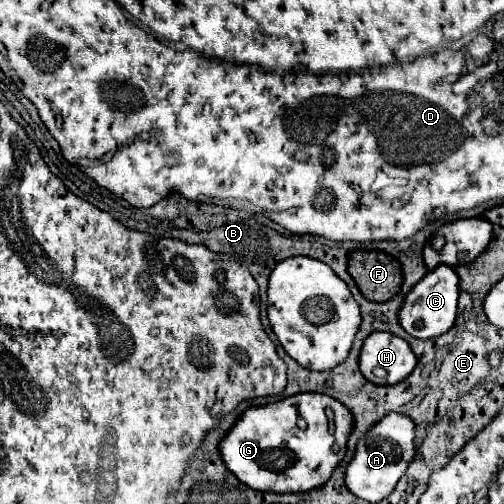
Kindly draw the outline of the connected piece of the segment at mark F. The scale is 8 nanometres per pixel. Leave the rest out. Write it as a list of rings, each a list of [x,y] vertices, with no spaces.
[[[354,250],[348,254],[348,272],[364,298],[372,302],[390,300],[402,284],[400,262],[380,250]]]

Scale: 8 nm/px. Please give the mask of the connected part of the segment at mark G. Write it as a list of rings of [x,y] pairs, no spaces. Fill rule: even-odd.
[[[294,394],[276,402],[270,402],[266,406],[252,406],[248,408],[230,428],[230,432],[220,440],[218,452],[228,468],[230,474],[234,474],[242,484],[246,484],[252,490],[260,492],[308,492],[312,488],[318,488],[328,480],[332,474],[332,468],[344,458],[346,454],[346,440],[348,432],[352,430],[352,414],[330,396],[324,394]]]

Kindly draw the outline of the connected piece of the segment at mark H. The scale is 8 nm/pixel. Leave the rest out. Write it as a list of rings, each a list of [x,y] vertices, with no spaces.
[[[372,332],[360,350],[360,372],[374,384],[398,384],[416,366],[408,342],[390,332]]]

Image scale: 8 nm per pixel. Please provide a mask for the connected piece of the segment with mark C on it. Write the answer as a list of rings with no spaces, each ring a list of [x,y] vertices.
[[[440,264],[432,272],[428,272],[406,296],[400,312],[398,312],[398,322],[400,326],[414,338],[436,338],[448,332],[456,320],[456,304],[458,304],[458,276],[454,268],[448,268]]]

